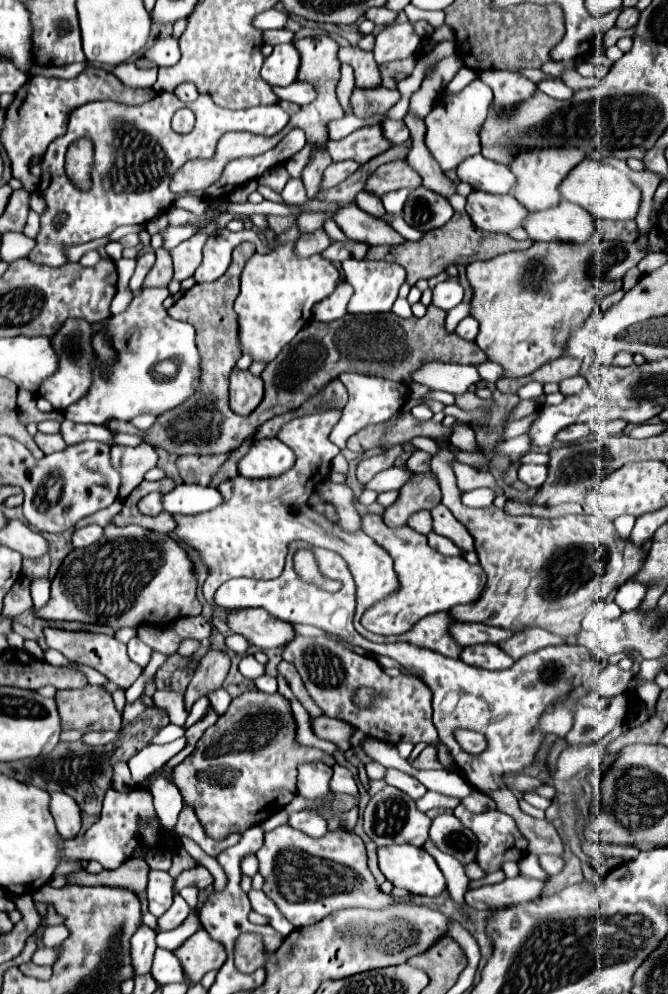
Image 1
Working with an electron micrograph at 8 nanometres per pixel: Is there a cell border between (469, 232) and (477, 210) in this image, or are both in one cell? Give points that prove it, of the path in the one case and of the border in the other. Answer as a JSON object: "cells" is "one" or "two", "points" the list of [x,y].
{"cells":"two","points":[[465,211],[468,213],[468,216],[470,216],[472,222],[478,228],[481,228],[482,230],[488,232],[502,233],[508,235]]}

